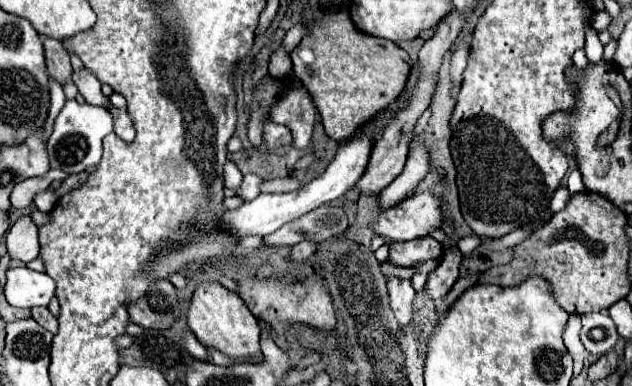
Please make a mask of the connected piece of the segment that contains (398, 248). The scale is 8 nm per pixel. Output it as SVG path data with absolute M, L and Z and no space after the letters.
M430 237L414 239L414 241L400 241L390 245L390 263L400 267L410 267L416 261L438 259L442 255L442 245Z

